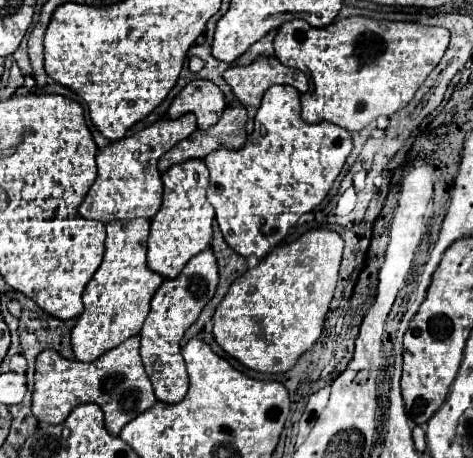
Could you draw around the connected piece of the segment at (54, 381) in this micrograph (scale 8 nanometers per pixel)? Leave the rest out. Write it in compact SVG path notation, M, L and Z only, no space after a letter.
M129 337L93 363L71 361L61 357L57 351L41 351L37 357L33 389L33 415L37 421L59 425L77 405L97 403L103 407L107 431L119 435L123 425L153 407L155 401L153 385L139 357L139 337Z

